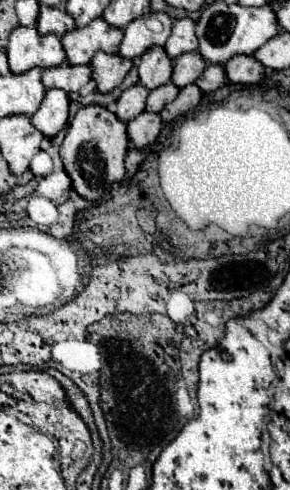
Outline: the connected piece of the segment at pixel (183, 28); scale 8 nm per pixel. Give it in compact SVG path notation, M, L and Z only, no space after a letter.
M184 17L184 19L176 19L174 21L172 35L168 37L168 41L164 45L166 53L172 59L176 59L182 53L188 53L188 51L196 51L198 49L198 37L196 37L194 29L196 29L196 23L190 17Z

